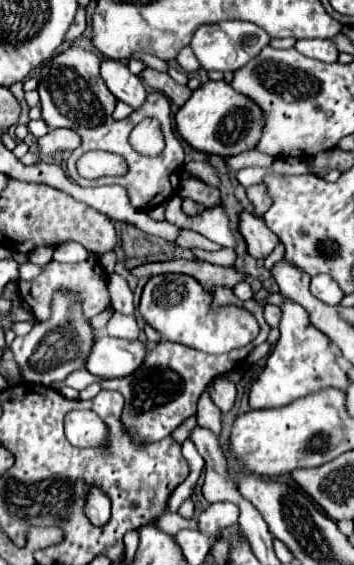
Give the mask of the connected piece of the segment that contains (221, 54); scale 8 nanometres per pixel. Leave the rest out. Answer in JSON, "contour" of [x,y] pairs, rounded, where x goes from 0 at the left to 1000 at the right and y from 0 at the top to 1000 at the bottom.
{"contour":[[[619,37],[602,44],[568,44],[545,69],[540,69],[540,87],[545,94],[562,101],[568,119],[579,126],[669,126],[681,119],[692,119],[709,104],[720,104],[720,97],[732,97],[732,90],[760,76],[760,62],[749,58],[749,51],[737,51],[720,41],[703,37]]]}

